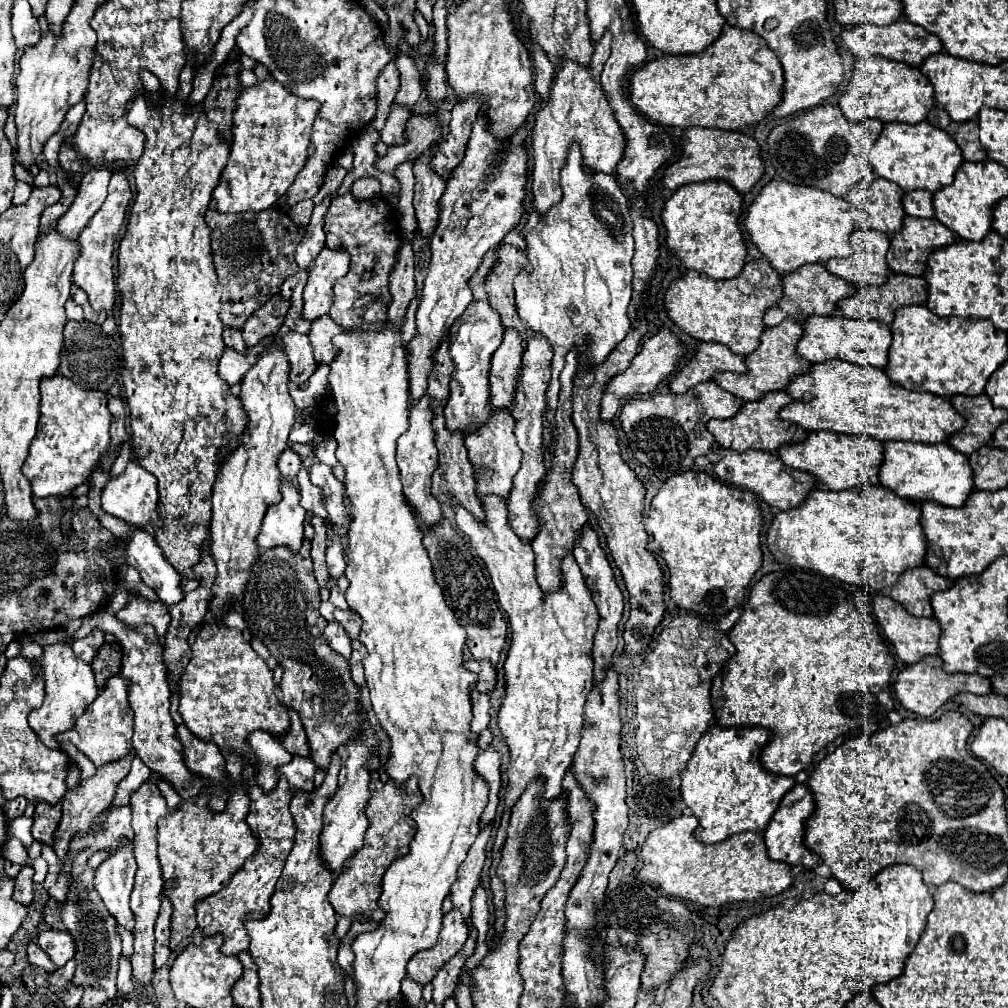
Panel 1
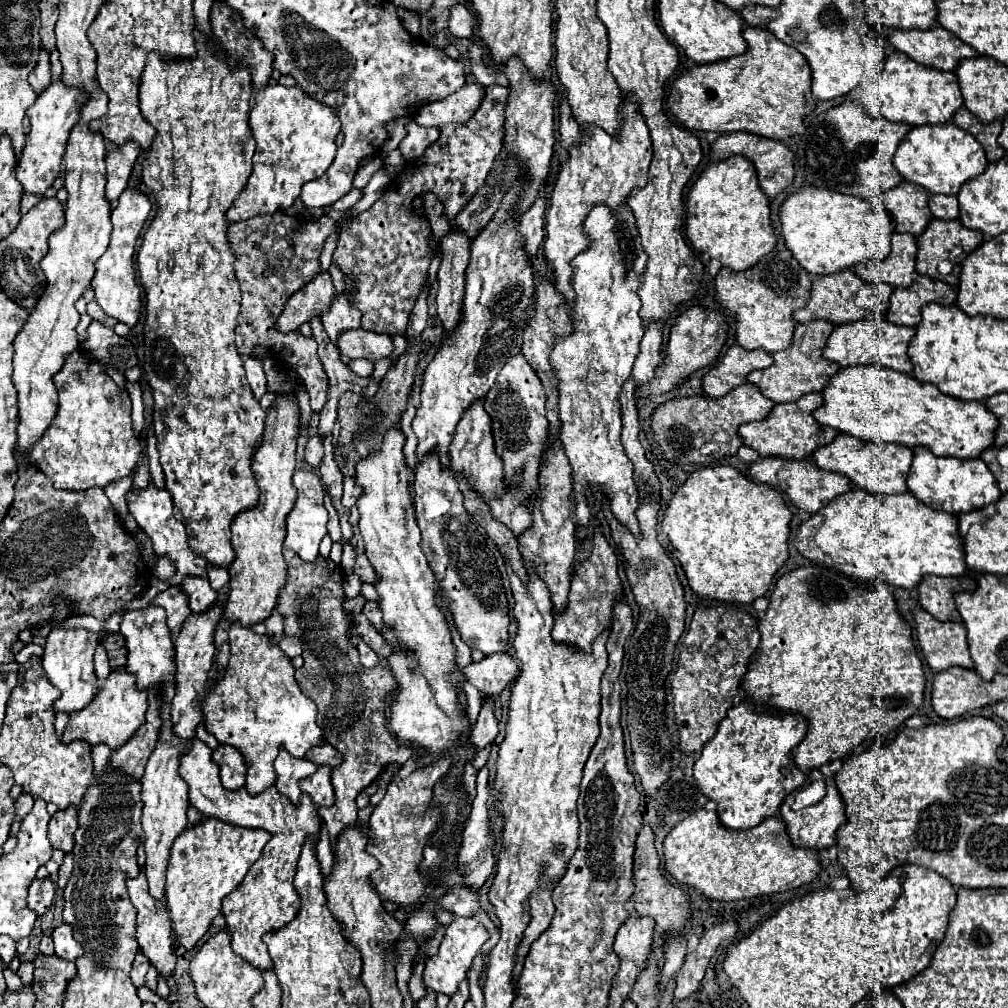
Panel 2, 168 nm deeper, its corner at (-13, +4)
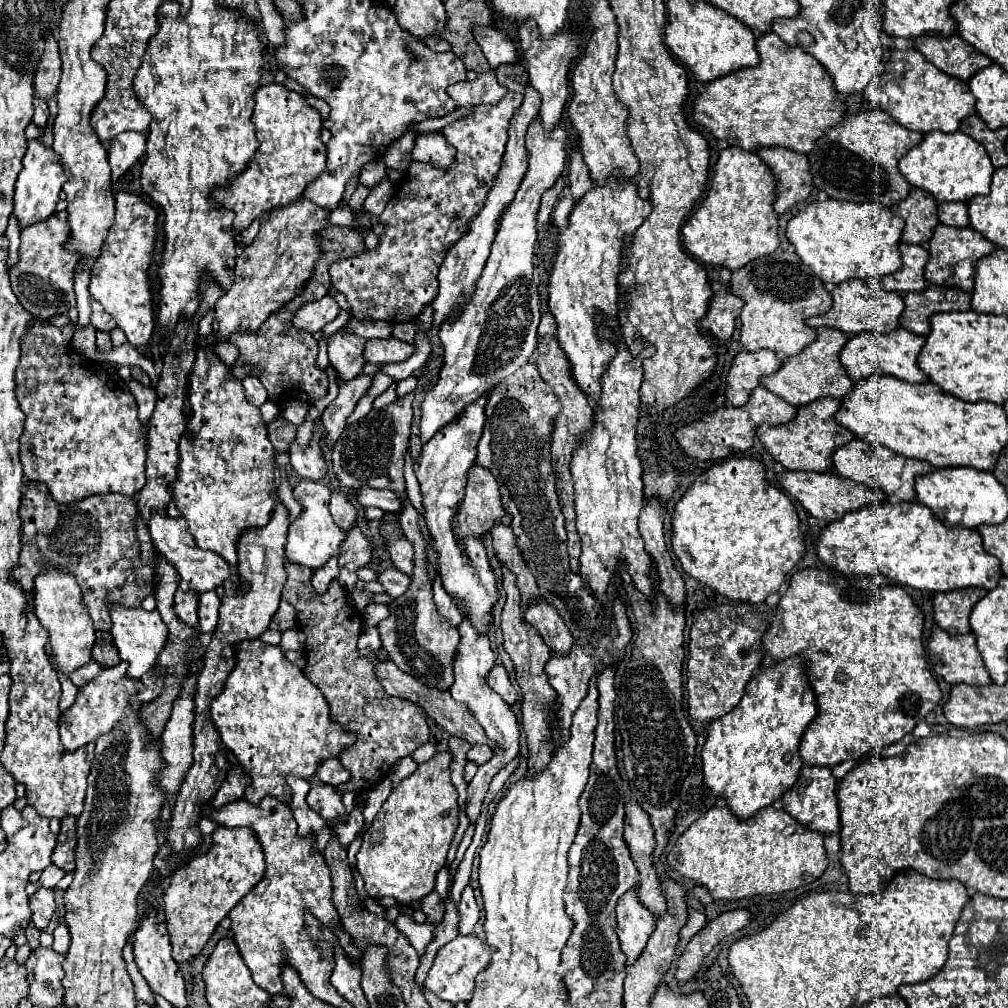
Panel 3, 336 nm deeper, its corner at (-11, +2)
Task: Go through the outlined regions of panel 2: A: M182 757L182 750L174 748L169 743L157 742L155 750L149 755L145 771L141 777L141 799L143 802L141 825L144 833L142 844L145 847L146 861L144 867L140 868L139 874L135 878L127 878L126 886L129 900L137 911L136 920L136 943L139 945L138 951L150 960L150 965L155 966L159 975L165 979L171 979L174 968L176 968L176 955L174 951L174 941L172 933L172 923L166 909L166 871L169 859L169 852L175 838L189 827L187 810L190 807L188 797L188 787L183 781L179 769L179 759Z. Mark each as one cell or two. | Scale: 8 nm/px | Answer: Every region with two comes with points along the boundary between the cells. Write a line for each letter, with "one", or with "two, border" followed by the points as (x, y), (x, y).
A: two, border (144, 867), (143, 870), (149, 894), (165, 905)

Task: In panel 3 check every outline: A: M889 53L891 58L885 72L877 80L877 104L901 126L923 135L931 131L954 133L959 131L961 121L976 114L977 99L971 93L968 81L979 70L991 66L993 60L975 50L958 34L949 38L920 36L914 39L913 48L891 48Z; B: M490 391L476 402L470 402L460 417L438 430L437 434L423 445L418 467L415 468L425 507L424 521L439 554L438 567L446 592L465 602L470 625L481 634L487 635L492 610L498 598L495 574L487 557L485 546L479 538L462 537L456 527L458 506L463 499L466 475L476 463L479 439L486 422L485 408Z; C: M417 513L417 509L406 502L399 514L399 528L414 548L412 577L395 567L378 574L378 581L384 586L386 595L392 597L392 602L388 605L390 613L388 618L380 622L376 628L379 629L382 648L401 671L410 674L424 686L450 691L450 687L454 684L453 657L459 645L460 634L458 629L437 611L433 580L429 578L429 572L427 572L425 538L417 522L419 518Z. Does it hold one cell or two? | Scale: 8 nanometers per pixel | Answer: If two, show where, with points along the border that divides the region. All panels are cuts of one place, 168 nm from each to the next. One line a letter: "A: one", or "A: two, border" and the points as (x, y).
A: two, border (913, 47), (945, 73), (967, 82)
B: one
C: two, border (412, 577), (408, 588), (401, 595), (392, 599)

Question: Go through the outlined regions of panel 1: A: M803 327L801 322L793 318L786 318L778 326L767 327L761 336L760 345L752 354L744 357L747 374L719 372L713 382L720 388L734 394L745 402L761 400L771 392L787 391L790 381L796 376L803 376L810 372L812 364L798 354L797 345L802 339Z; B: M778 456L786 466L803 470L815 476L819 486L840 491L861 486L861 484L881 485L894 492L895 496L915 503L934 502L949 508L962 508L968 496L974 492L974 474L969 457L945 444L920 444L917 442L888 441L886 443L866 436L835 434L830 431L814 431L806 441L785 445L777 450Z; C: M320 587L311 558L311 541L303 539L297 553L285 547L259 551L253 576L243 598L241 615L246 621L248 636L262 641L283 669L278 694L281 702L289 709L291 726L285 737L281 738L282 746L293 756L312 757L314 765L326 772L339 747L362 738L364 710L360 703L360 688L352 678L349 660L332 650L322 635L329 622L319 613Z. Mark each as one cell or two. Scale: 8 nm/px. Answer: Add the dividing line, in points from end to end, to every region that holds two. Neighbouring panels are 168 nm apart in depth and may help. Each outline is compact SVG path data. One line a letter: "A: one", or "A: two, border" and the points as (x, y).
A: one
B: two, border (883, 443), (884, 451), (878, 474), (880, 484)
C: two, border (289, 709), (299, 716), (311, 756)

